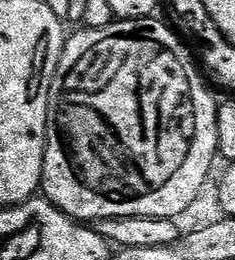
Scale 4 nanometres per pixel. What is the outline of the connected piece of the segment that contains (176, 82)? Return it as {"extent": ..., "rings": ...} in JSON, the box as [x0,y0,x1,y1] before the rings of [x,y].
{"extent":[40,16,218,223],"rings":[[[156,16],[140,17],[138,21],[126,21],[124,19],[114,20],[113,24],[103,27],[102,29],[78,28],[78,33],[70,32],[68,34],[65,46],[61,52],[59,59],[59,67],[53,76],[53,82],[49,88],[49,118],[47,119],[47,131],[45,132],[45,158],[43,159],[43,171],[41,172],[40,192],[45,200],[51,202],[56,209],[62,209],[69,217],[78,223],[96,223],[98,221],[106,221],[112,217],[168,217],[176,219],[180,213],[187,211],[187,206],[195,199],[195,195],[199,195],[199,191],[210,180],[213,169],[213,161],[218,160],[217,156],[217,107],[218,98],[213,98],[211,90],[205,86],[205,81],[201,78],[201,73],[197,70],[197,65],[193,62],[193,57],[189,54],[189,49],[164,25],[163,22],[157,21]]]}

